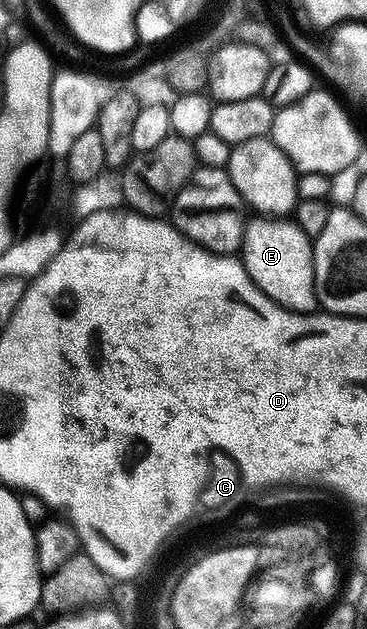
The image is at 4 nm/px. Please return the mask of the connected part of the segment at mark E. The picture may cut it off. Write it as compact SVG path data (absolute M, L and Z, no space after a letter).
M251 218L246 220L241 248L241 262L249 277L277 305L290 311L314 312L317 300L312 240L290 218Z

